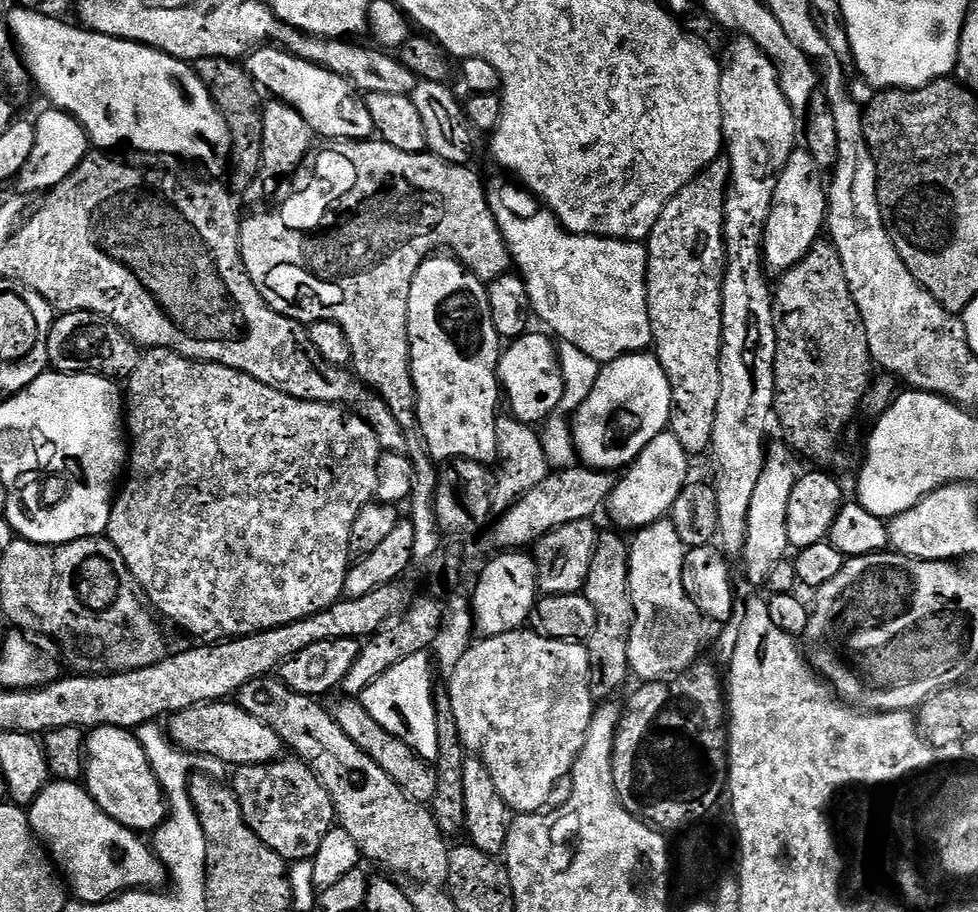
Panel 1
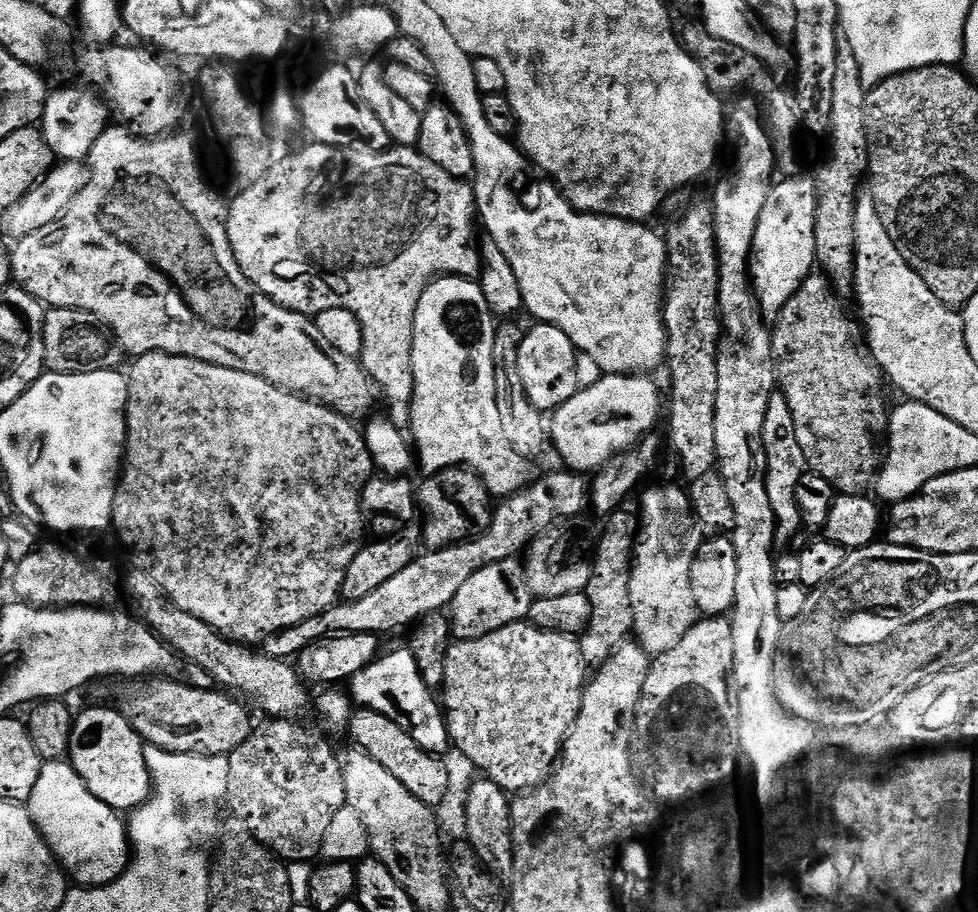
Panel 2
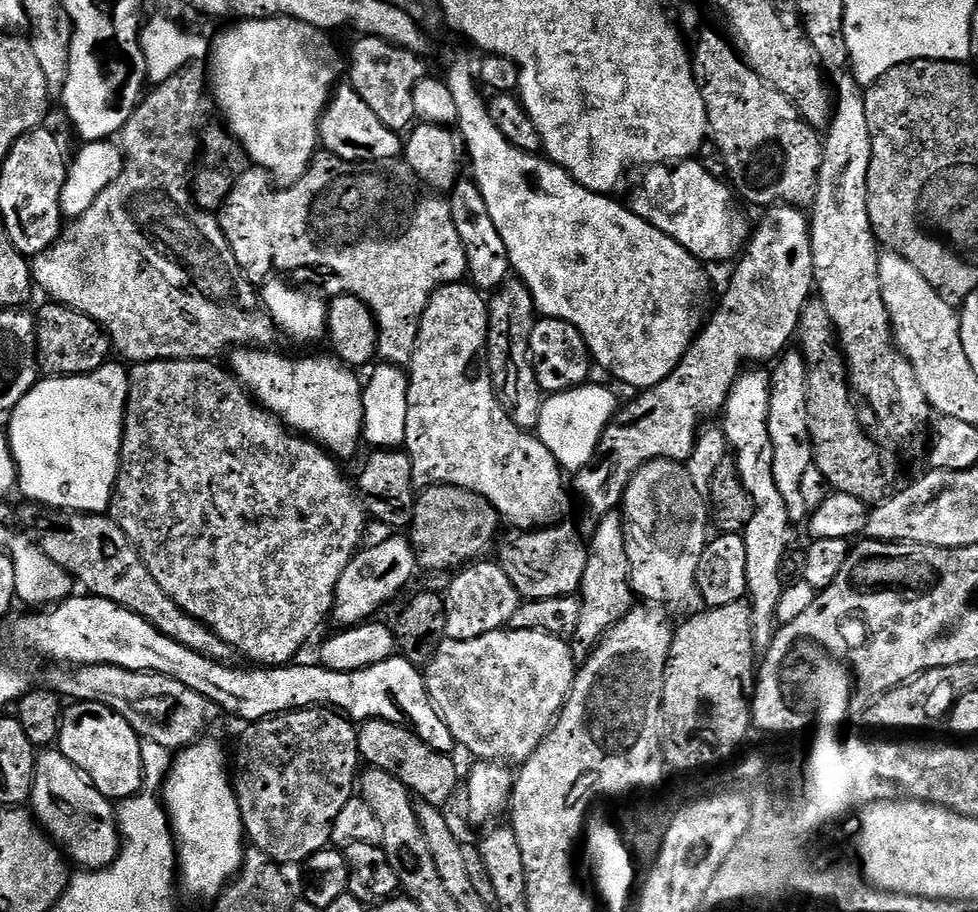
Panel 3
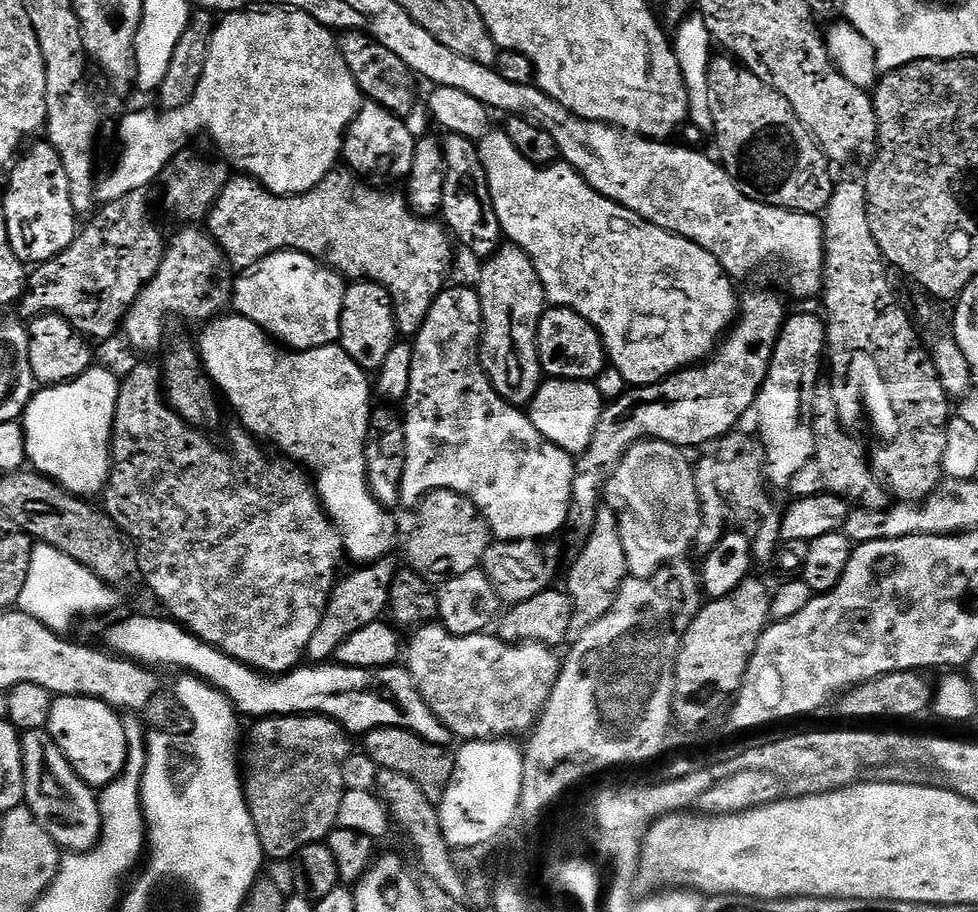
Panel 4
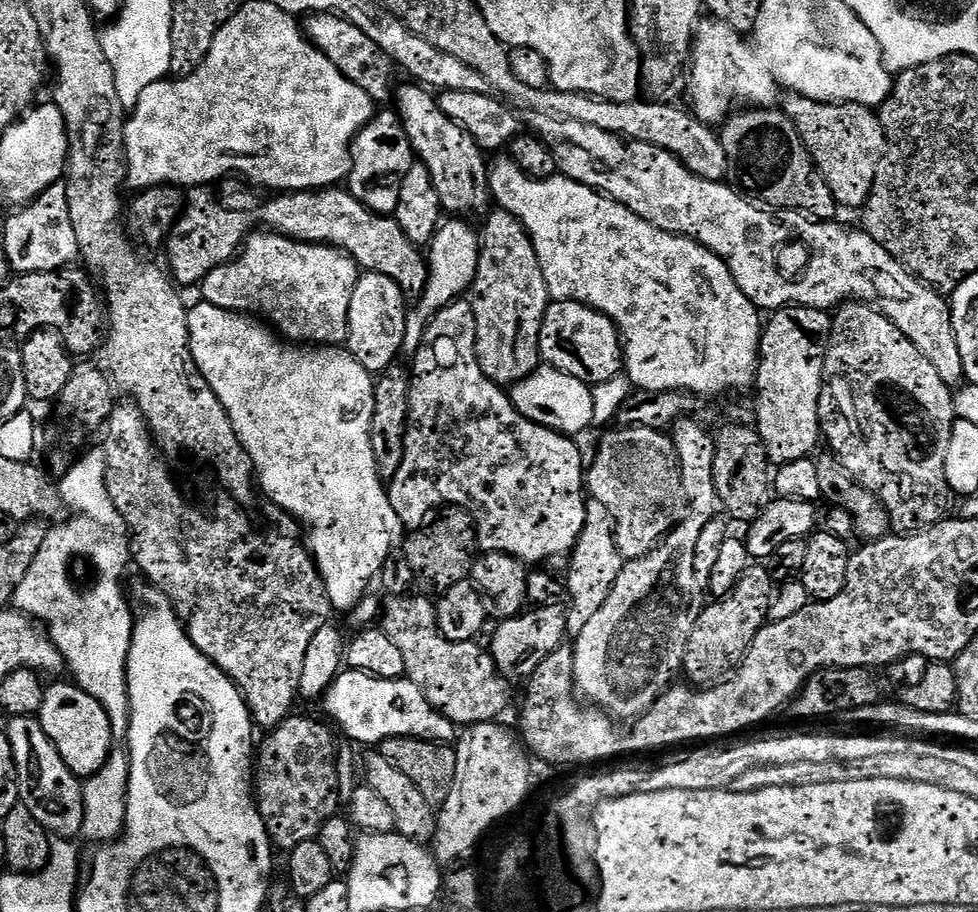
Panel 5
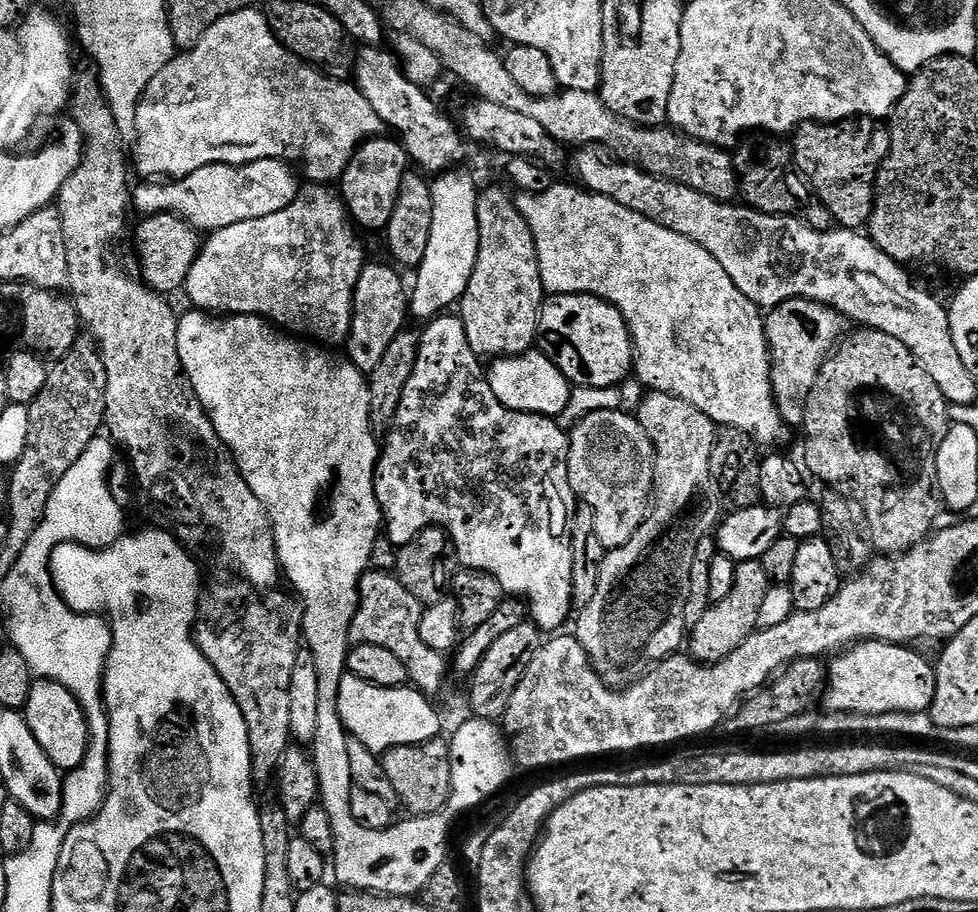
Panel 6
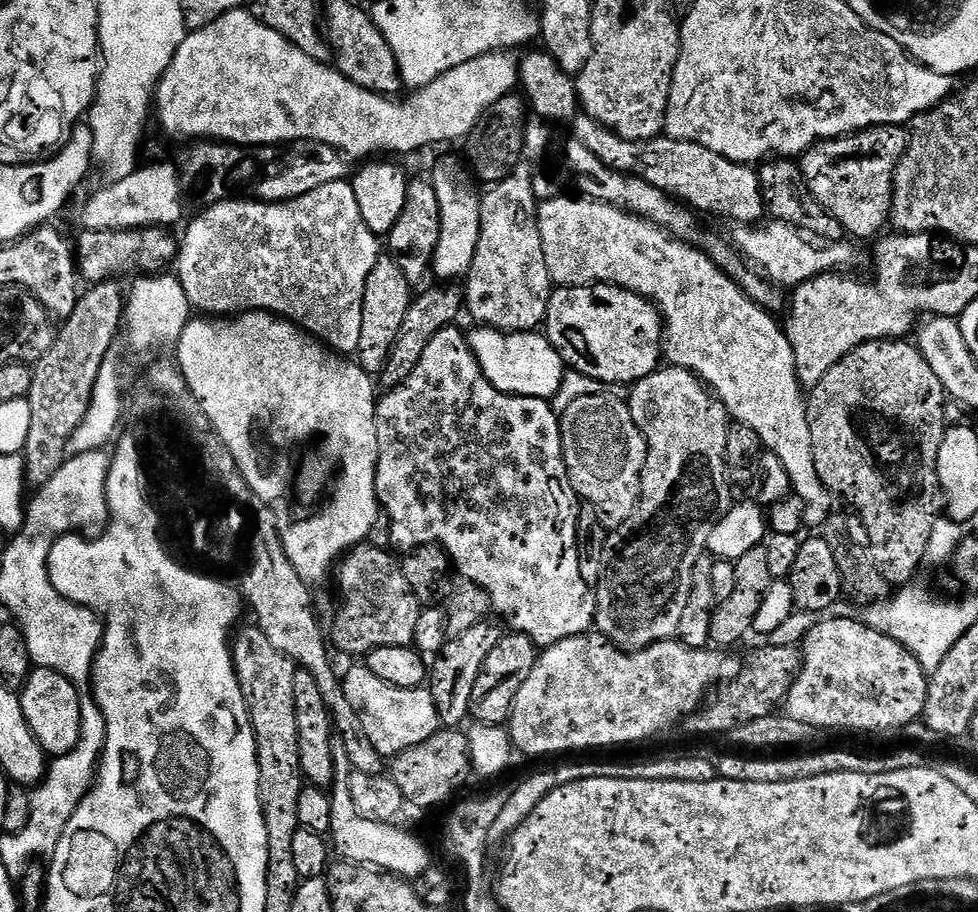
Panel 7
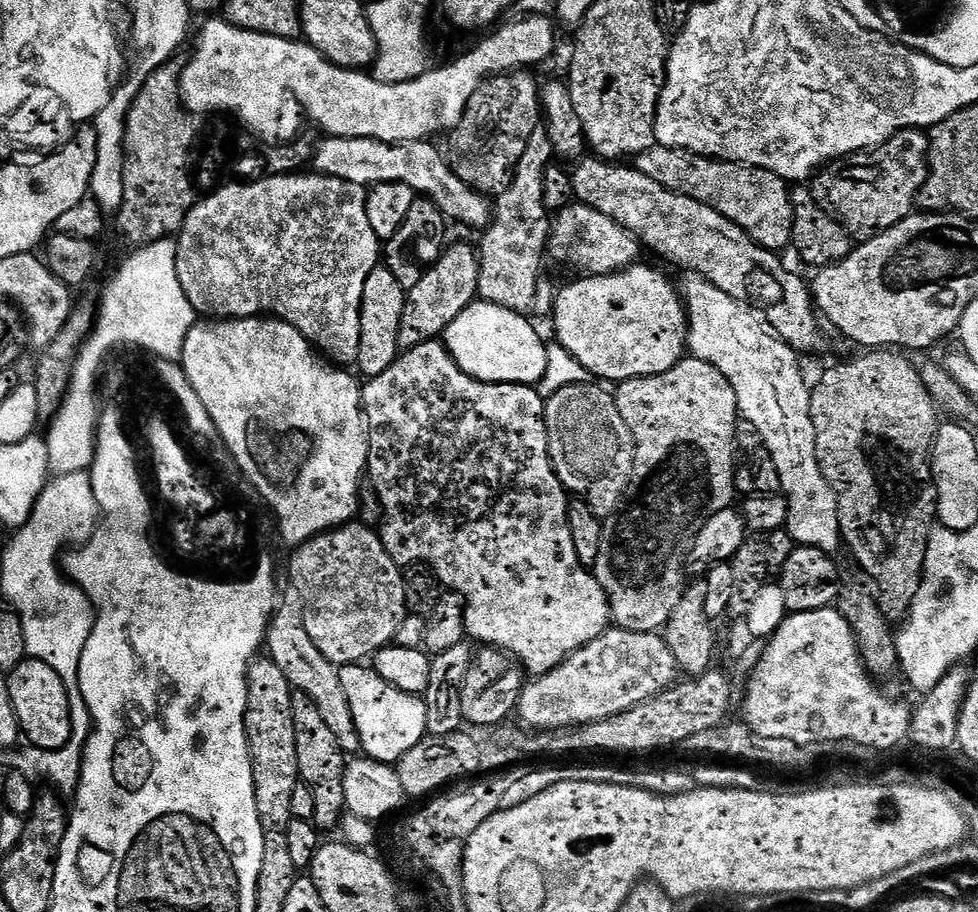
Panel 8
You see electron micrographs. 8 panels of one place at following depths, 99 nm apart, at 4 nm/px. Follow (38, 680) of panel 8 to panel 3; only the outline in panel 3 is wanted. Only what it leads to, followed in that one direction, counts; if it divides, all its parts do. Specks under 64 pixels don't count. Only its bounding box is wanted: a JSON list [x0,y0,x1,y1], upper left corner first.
[58,702,145,802]

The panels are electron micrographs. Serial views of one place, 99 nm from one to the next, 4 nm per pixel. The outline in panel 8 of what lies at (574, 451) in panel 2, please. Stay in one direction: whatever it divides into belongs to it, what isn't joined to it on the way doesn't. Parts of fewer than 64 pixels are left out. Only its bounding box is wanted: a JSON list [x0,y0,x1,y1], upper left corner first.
[442,302,549,386]

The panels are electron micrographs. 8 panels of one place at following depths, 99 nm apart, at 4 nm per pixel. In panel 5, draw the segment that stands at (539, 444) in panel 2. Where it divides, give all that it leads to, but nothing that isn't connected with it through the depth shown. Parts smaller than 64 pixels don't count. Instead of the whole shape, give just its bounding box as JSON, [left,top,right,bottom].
[470,211,550,386]

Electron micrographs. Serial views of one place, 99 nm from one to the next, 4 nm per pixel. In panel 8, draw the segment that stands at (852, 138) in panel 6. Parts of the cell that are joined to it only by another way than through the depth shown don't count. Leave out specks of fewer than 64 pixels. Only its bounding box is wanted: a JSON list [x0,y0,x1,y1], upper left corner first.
[810,128,927,238]

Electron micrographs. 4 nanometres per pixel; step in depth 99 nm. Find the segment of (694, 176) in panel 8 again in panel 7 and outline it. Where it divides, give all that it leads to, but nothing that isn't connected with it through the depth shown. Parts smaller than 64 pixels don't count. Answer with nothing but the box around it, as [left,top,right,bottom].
[570,114,766,226]

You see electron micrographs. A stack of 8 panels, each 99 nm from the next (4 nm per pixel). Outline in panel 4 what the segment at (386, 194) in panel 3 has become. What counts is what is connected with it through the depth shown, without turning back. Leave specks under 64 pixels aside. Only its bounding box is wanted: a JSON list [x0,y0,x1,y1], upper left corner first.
[206,170,453,338]

